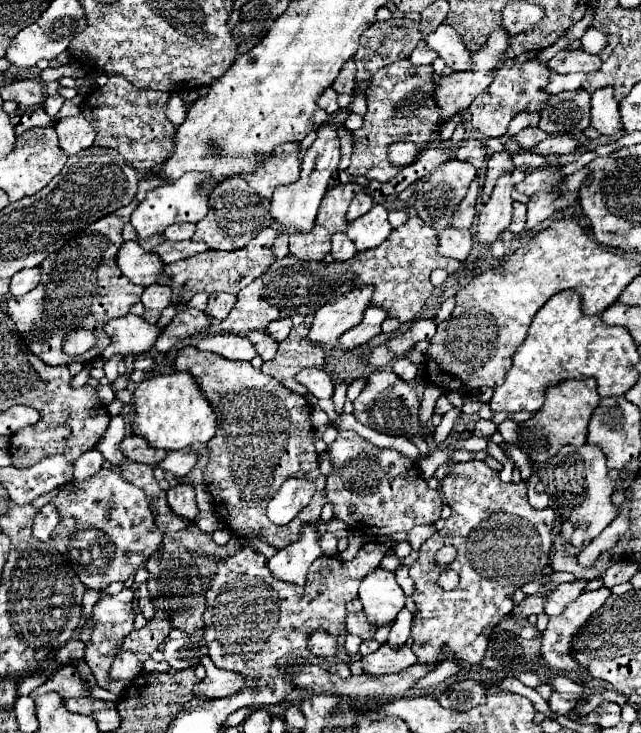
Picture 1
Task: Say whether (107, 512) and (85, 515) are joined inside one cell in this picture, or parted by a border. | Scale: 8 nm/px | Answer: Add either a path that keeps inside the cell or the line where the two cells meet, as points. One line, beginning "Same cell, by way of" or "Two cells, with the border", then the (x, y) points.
Same cell, by way of (96, 511)

